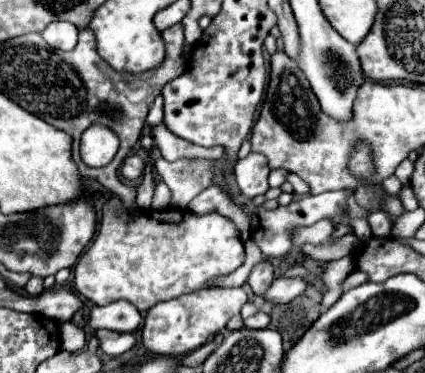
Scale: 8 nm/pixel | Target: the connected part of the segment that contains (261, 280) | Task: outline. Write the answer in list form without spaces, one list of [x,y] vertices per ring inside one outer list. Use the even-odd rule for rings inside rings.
[[[268,261],[258,263],[248,277],[248,285],[252,287],[254,295],[258,295],[258,297],[264,297],[268,285],[272,285],[272,281],[274,281],[274,267]]]

